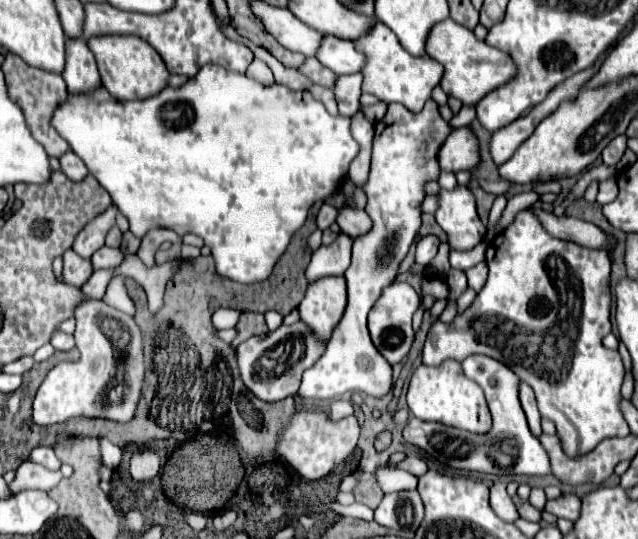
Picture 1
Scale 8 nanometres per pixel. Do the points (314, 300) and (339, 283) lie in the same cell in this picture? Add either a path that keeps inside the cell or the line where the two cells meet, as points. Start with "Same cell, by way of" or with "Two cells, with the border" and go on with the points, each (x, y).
Same cell, by way of (319, 291)

